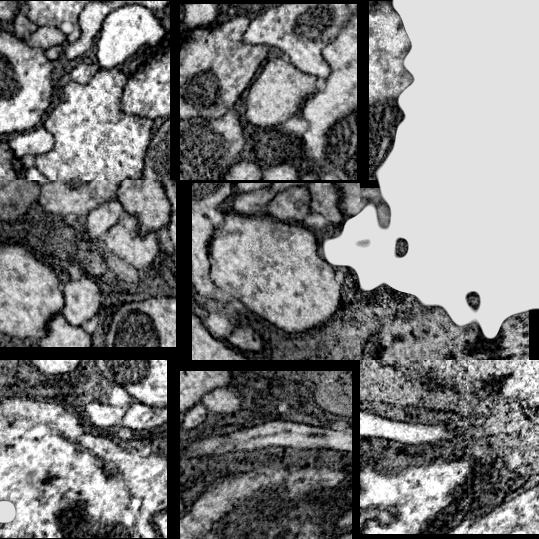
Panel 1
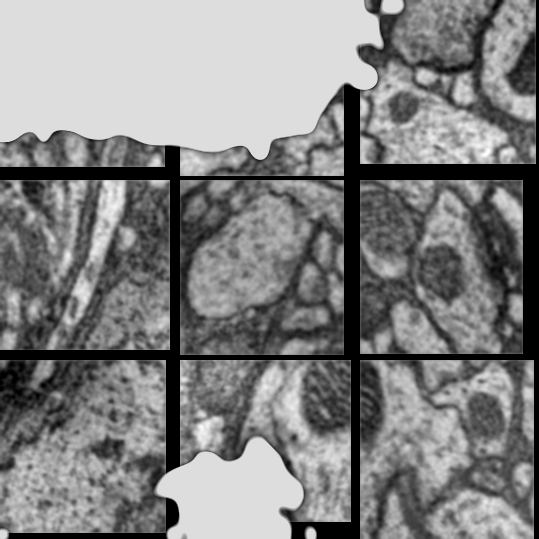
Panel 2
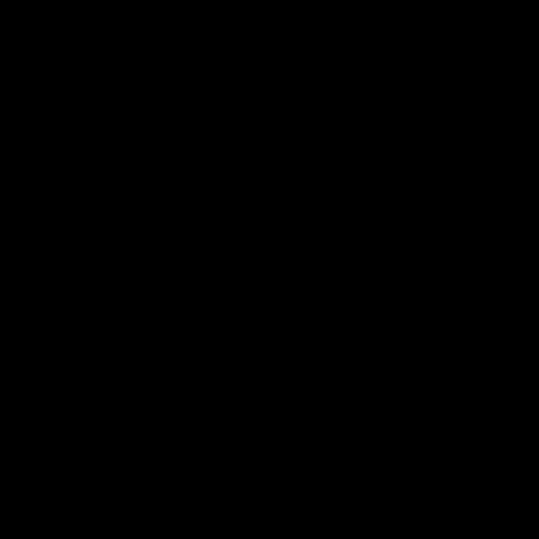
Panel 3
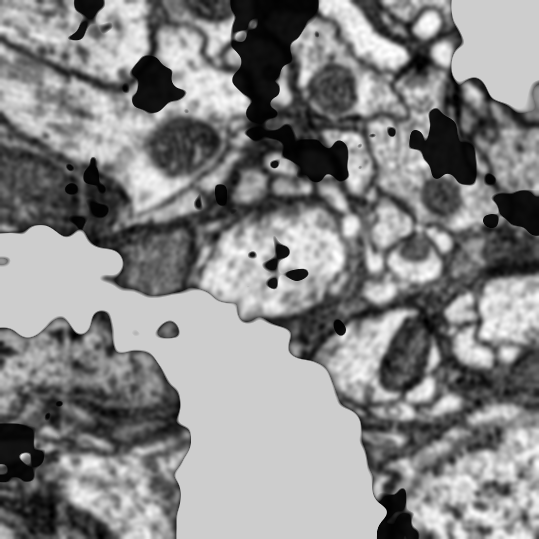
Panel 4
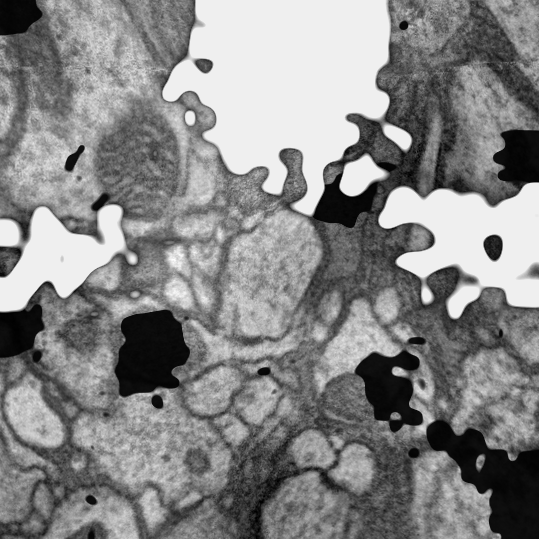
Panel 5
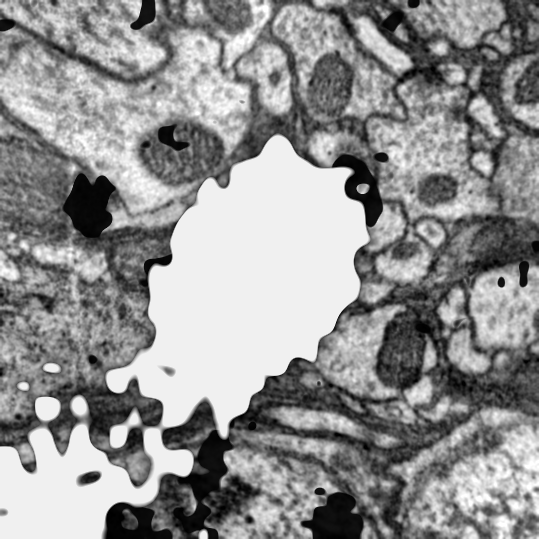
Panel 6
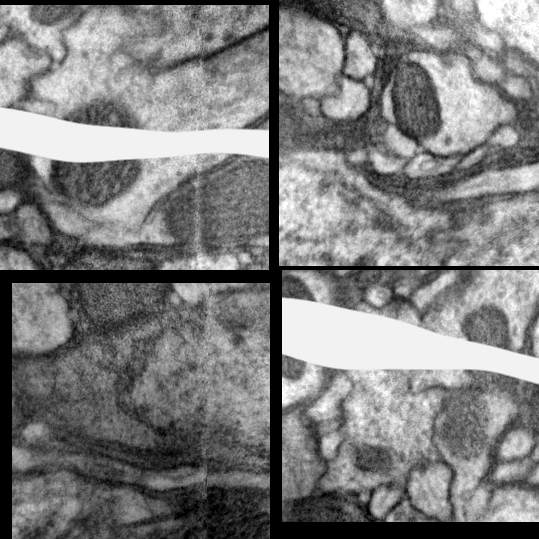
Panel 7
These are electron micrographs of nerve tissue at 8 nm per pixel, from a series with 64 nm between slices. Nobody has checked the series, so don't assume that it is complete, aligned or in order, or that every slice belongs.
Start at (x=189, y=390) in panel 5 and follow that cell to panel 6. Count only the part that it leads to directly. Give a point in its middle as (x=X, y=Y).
(x=384, y=223)

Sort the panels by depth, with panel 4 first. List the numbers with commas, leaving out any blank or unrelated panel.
4, 6, 7, 2, 1, 5

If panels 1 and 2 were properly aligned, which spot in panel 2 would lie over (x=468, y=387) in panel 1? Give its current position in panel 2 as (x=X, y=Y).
(x=70, y=404)

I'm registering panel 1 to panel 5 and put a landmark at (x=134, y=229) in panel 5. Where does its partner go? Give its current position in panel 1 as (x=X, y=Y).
(x=314, y=136)

